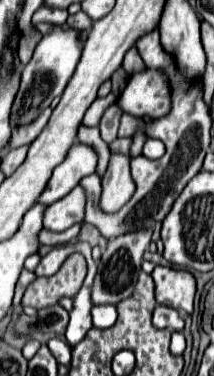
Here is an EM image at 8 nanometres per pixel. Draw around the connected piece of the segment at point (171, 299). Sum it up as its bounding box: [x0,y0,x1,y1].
[151,265,196,315]

